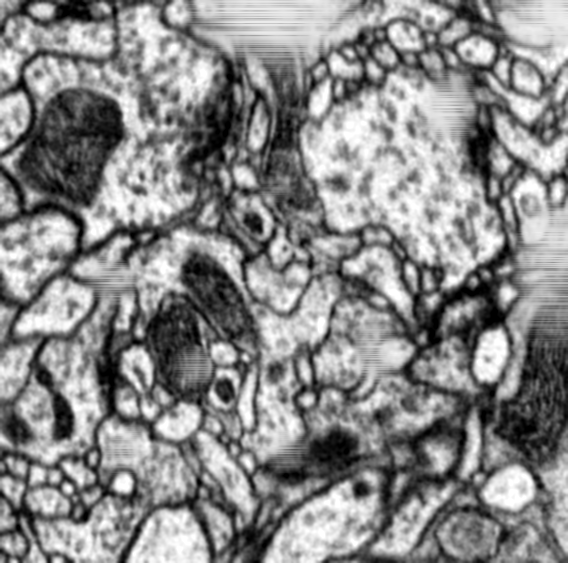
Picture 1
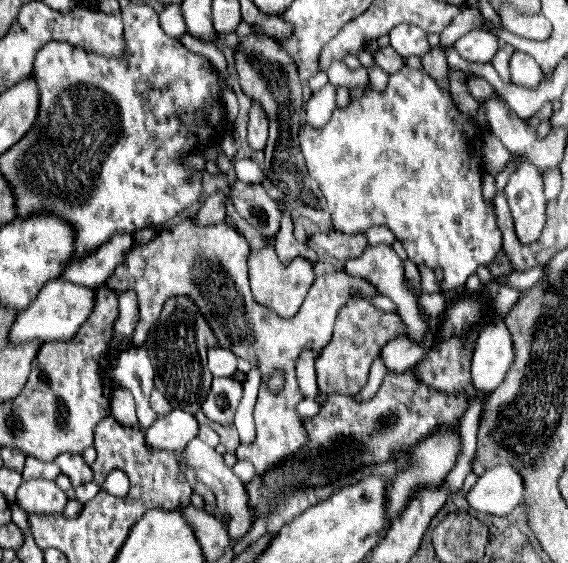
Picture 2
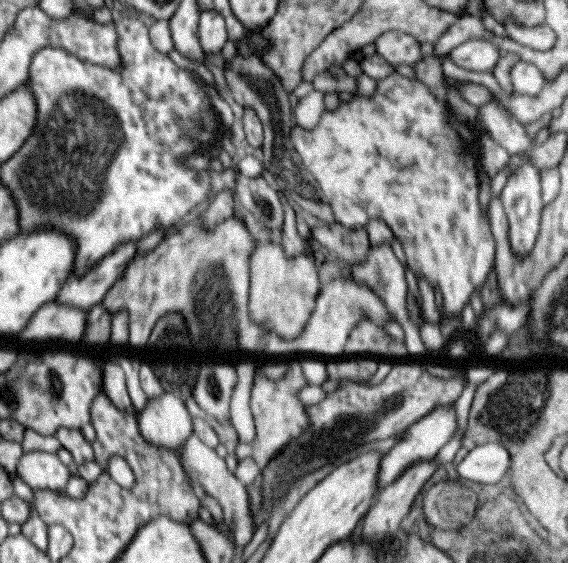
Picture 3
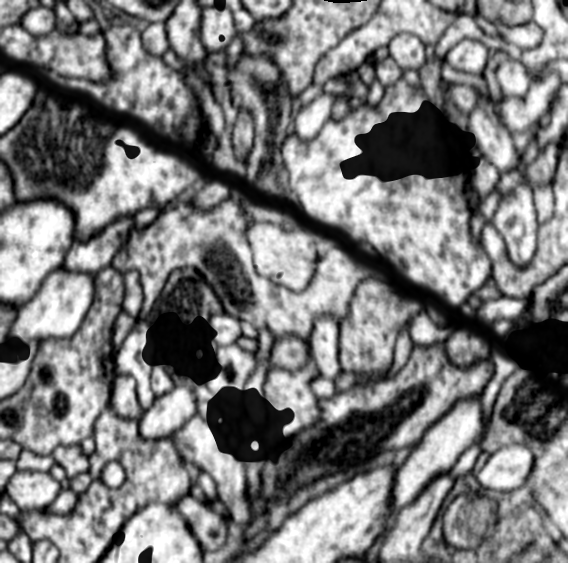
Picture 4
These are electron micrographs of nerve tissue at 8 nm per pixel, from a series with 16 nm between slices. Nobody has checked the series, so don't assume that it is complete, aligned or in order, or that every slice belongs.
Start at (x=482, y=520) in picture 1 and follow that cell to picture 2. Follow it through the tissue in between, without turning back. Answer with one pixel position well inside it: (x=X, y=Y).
(x=459, y=537)

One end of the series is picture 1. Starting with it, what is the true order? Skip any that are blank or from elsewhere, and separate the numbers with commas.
1, 2, 3, 4

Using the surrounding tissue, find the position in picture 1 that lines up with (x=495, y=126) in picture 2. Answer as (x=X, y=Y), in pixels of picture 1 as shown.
(x=498, y=131)

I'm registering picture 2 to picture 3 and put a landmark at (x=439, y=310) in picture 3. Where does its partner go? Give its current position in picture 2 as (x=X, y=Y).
(x=439, y=282)

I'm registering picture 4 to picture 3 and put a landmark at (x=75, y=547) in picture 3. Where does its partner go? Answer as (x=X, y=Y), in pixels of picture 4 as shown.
(x=60, y=559)

